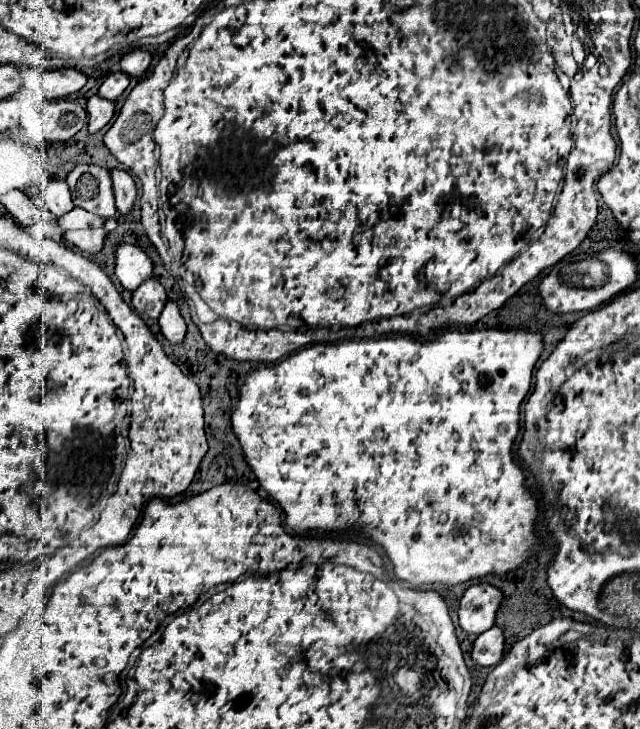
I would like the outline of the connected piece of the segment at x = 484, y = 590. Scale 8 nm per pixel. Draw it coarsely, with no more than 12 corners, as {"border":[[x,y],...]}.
{"border":[[484,582],[464,592],[458,622],[468,634],[492,628],[504,594]]}

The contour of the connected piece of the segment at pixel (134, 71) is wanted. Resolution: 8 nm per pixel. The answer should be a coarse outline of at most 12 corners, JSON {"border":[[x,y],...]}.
{"border":[[144,50],[122,56],[124,74],[140,78],[152,56]]}

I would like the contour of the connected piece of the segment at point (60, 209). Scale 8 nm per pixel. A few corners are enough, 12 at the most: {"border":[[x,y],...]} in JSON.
{"border":[[64,180],[42,188],[48,210],[56,216],[68,212],[72,192]]}

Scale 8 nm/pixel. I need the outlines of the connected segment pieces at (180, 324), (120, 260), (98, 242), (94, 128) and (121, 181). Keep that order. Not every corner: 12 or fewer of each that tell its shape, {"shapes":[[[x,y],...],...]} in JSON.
{"shapes":[[[166,302],[158,322],[170,342],[182,342],[186,322],[176,302]],[[134,244],[116,246],[116,276],[136,290],[152,260]],[[104,228],[66,230],[64,238],[94,254],[102,250]],[[88,100],[88,132],[96,134],[112,120],[114,102]],[[122,168],[110,170],[116,208],[128,214],[136,200],[136,184]]]}

